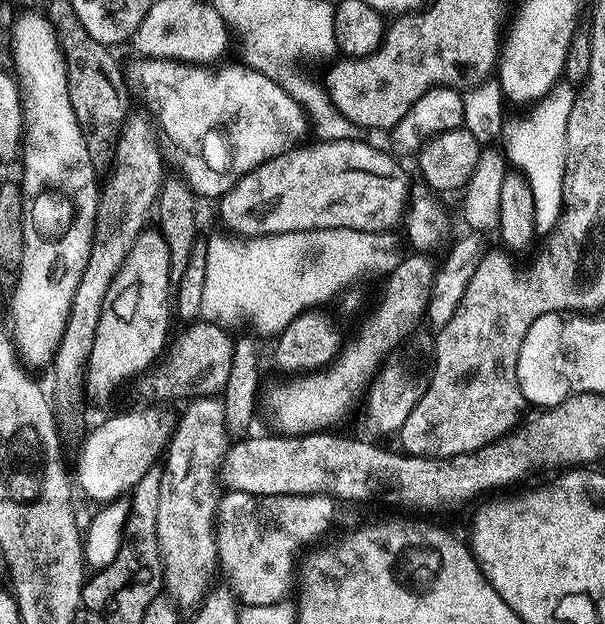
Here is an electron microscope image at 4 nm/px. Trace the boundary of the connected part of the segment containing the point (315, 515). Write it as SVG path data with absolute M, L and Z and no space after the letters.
M226 491L220 497L220 503L217 505L215 519L215 535L217 543L217 562L220 571L229 579L228 587L235 593L236 599L242 605L259 605L267 606L271 603L279 603L289 596L289 587L295 584L295 560L293 564L293 551L301 547L312 538L313 532L321 532L328 524L329 519L333 516L334 501L327 496L256 496L255 494L247 494L246 492L230 492Z

